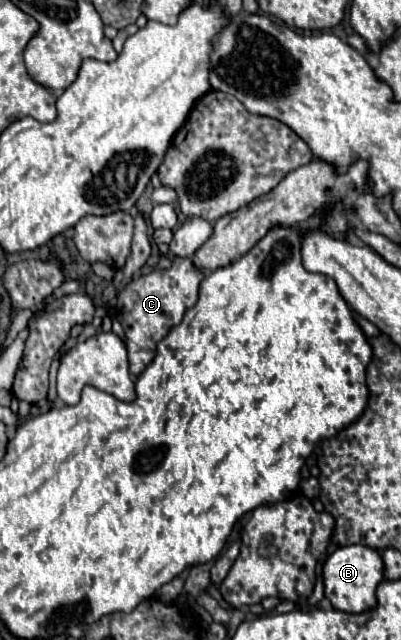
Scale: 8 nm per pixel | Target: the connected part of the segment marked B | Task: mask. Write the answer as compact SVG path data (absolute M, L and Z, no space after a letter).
M345 546L337 548L323 564L323 580L325 580L325 596L337 610L349 614L361 614L363 610L375 608L375 590L379 582L385 580L383 576L383 558L375 548L369 546Z

